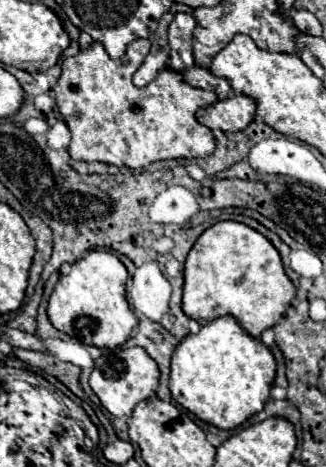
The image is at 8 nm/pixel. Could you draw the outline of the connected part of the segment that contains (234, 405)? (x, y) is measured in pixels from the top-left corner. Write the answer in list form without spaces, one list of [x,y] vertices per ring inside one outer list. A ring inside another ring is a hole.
[[[222,316],[204,324],[198,334],[188,334],[178,344],[172,356],[170,392],[196,418],[220,430],[234,430],[264,408],[274,376],[276,364],[272,352],[258,338],[244,332],[236,318]]]

